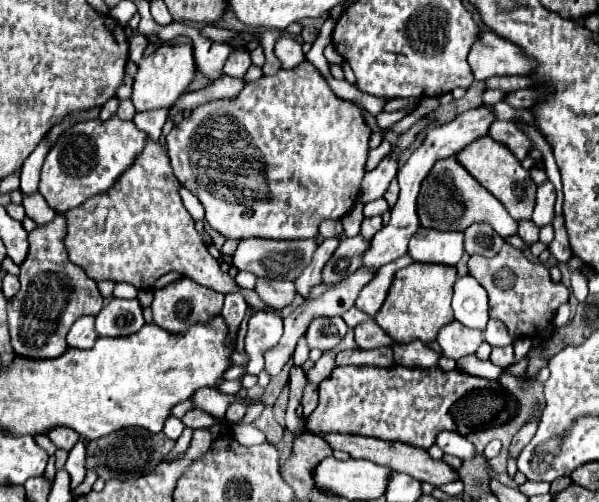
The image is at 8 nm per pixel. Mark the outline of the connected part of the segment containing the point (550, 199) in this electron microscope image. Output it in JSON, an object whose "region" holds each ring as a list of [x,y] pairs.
{"region":[[[544,182],[542,186],[538,186],[538,194],[536,194],[536,206],[534,206],[534,214],[532,214],[532,222],[536,226],[546,226],[552,222],[554,218],[554,202],[556,202],[556,190],[552,186],[552,182]]]}

